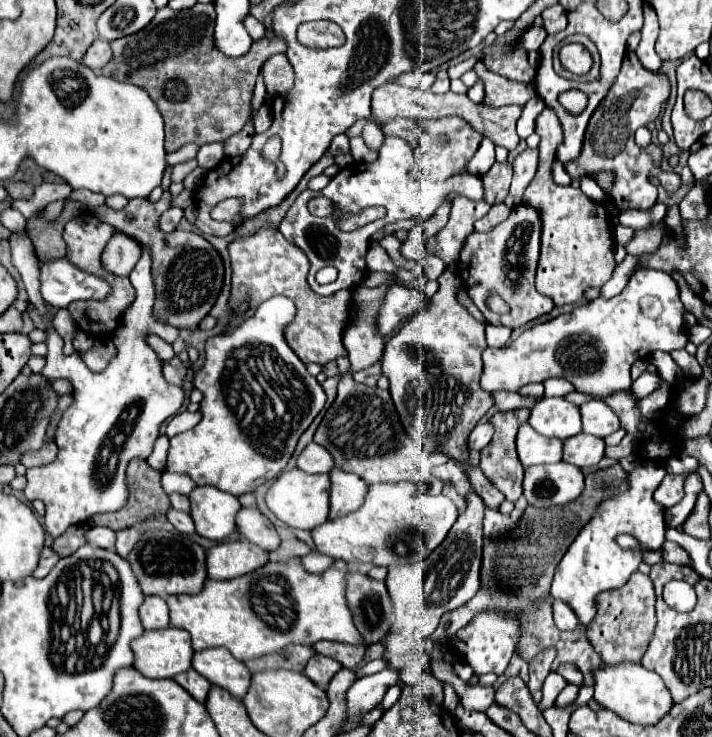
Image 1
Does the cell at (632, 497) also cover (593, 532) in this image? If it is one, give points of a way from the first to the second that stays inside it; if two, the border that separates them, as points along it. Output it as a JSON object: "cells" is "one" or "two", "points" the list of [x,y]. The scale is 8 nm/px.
{"cells":"one","points":[[616,517]]}

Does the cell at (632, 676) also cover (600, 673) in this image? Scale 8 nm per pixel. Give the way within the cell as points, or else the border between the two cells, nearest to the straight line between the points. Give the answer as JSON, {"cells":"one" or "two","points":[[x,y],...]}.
{"cells":"one","points":[[616,673]]}

